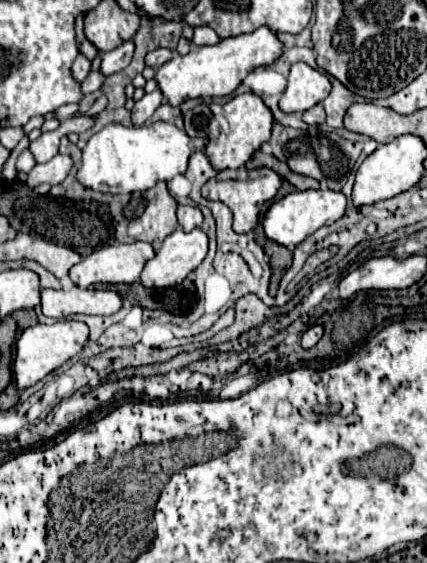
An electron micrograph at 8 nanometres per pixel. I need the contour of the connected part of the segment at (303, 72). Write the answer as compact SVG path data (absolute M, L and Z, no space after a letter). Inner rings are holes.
M296 63L288 75L288 87L280 99L280 109L286 113L302 113L324 101L332 89L328 75L312 69L306 63Z

